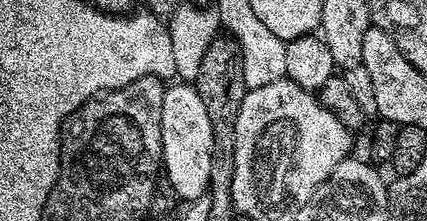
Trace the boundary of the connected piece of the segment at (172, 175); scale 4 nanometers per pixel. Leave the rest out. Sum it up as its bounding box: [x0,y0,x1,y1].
[161,82,213,202]

